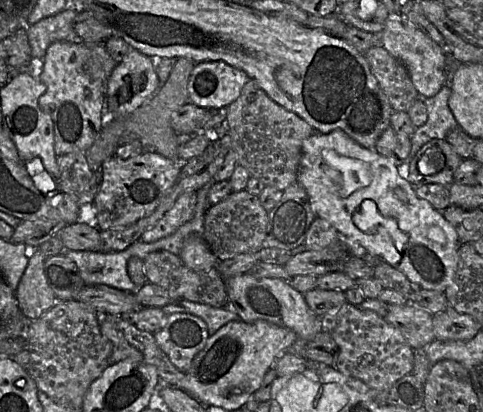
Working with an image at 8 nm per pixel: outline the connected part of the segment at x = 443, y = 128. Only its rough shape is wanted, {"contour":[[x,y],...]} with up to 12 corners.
{"contour":[[450,86],[423,98],[428,118],[410,137],[410,157],[459,126]]}

